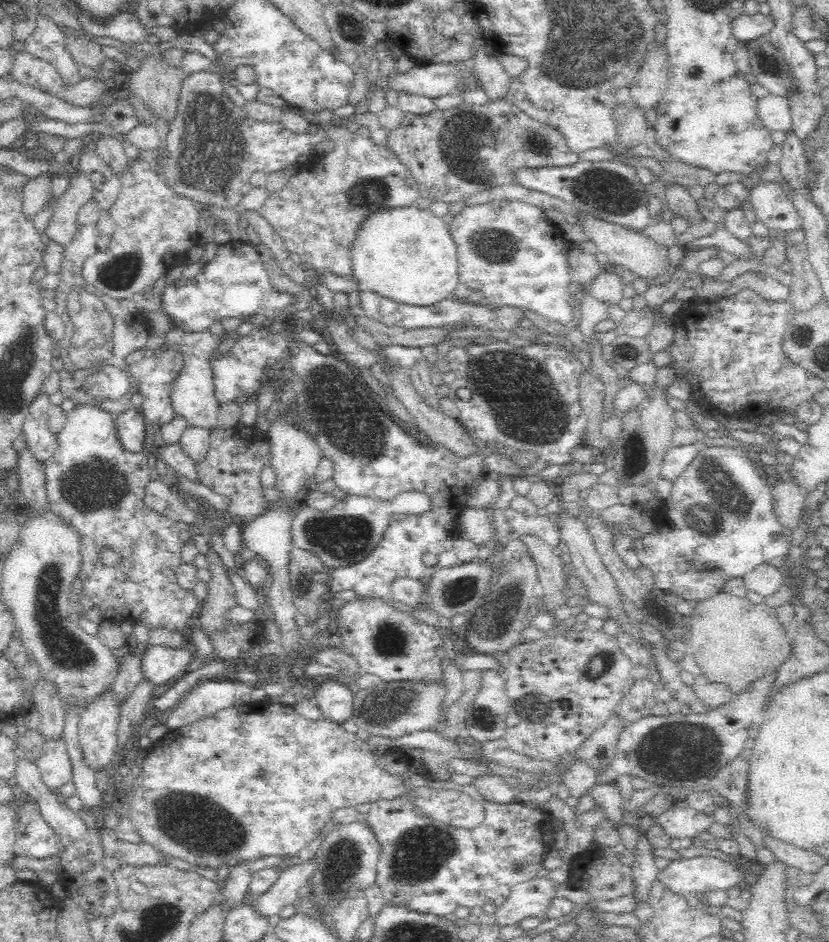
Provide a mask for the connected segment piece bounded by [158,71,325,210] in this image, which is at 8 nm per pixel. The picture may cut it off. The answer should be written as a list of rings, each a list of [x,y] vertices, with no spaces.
[[[202,71],[191,74],[183,80],[178,105],[178,116],[170,128],[163,130],[163,141],[169,151],[168,156],[159,156],[162,164],[161,176],[175,191],[193,202],[216,204],[219,207],[234,210],[244,195],[251,189],[250,176],[256,172],[278,172],[288,166],[299,165],[299,158],[314,151],[323,134],[294,134],[286,130],[280,122],[256,122],[244,117],[242,109],[230,102],[223,90],[224,82],[216,73]]]

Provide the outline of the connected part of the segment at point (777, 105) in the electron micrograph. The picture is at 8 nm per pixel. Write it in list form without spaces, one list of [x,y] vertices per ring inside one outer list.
[[[768,94],[756,100],[756,115],[768,131],[791,128],[791,115],[786,97]]]

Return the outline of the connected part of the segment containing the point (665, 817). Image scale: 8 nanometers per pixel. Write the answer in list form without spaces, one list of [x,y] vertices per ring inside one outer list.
[[[684,803],[673,805],[655,819],[673,839],[693,839],[707,835],[708,828],[714,823],[713,816],[699,814]]]

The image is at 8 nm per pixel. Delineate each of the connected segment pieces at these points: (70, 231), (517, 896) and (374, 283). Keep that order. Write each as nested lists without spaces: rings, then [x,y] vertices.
[[[80,172],[70,176],[69,187],[63,192],[57,207],[54,208],[53,217],[47,226],[47,235],[60,245],[68,244],[74,236],[77,227],[77,214],[79,210],[94,196],[95,186],[91,178]]]
[[[533,877],[510,888],[510,894],[496,908],[496,924],[510,926],[522,918],[538,916],[554,898],[554,882]]]
[[[424,204],[382,208],[364,218],[350,242],[348,256],[360,291],[374,292],[400,304],[430,306],[442,302],[453,296],[458,284],[456,244],[444,222],[432,216]]]

